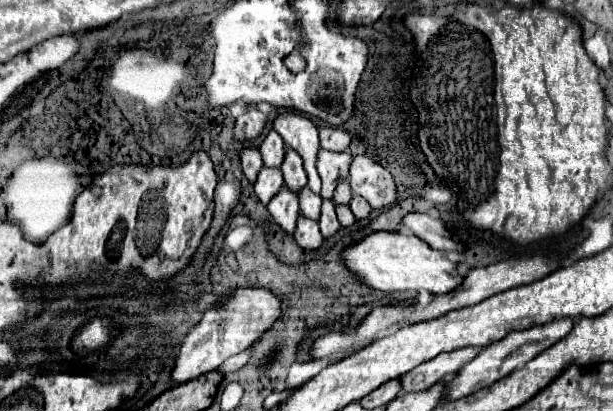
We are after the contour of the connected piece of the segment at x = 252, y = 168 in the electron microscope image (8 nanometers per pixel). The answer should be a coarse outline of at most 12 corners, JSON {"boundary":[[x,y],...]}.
{"boundary":[[243,147],[239,157],[245,177],[255,183],[263,165],[257,147]]}

